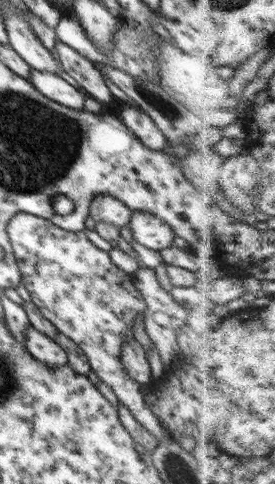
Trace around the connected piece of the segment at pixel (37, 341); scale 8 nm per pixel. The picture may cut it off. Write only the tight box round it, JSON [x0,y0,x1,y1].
[25,325,67,367]

